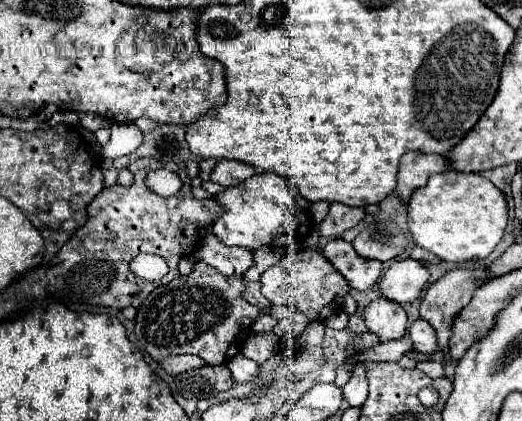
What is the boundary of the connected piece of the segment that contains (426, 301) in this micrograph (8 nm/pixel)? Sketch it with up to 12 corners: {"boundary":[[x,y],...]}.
{"boundary":[[486,267],[452,269],[432,283],[420,317],[438,335],[446,377],[454,377],[448,355],[450,321],[490,279]]}

